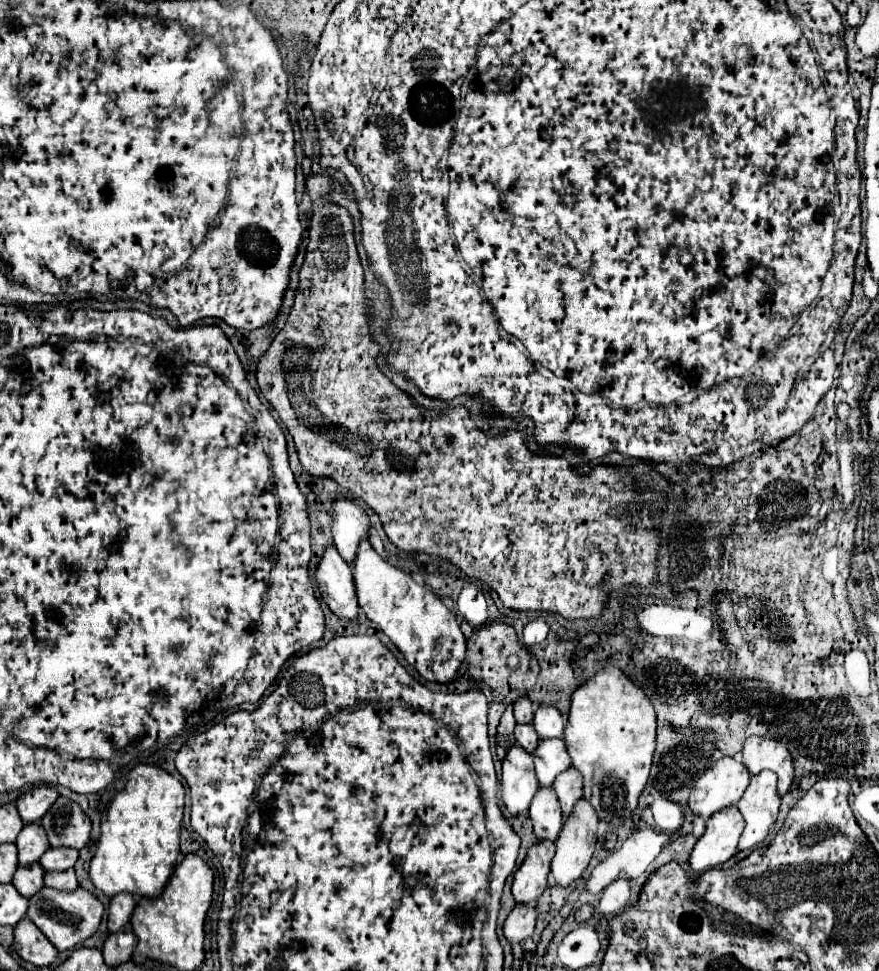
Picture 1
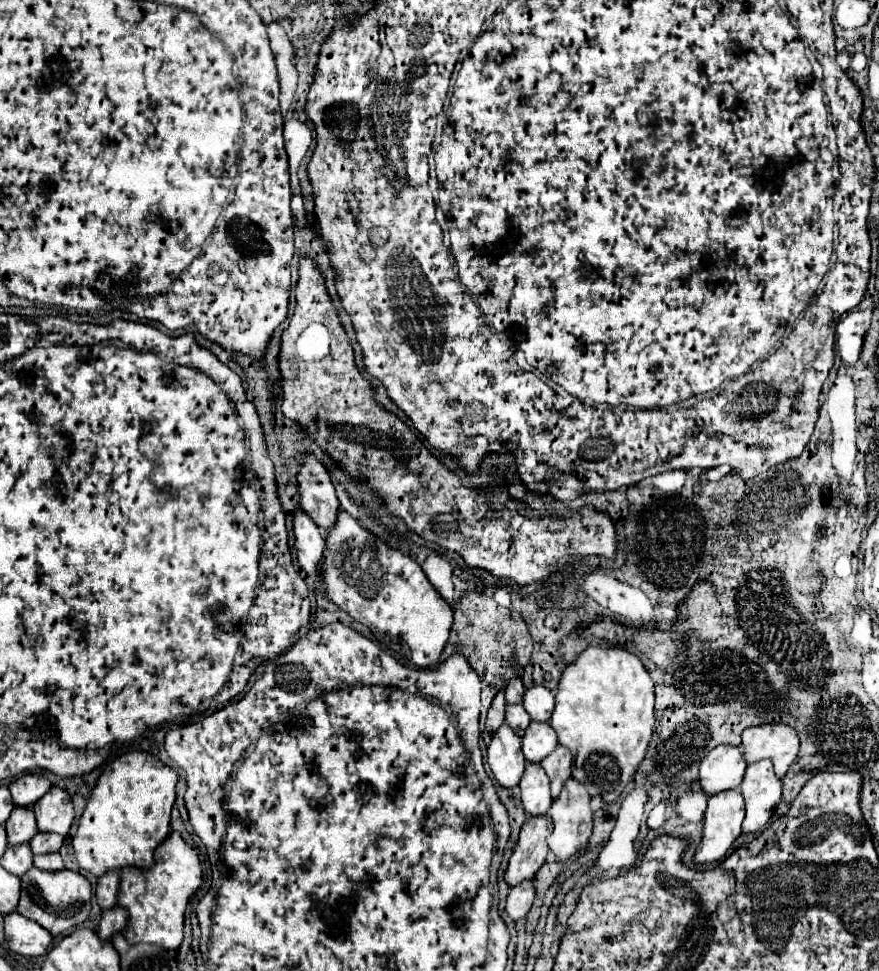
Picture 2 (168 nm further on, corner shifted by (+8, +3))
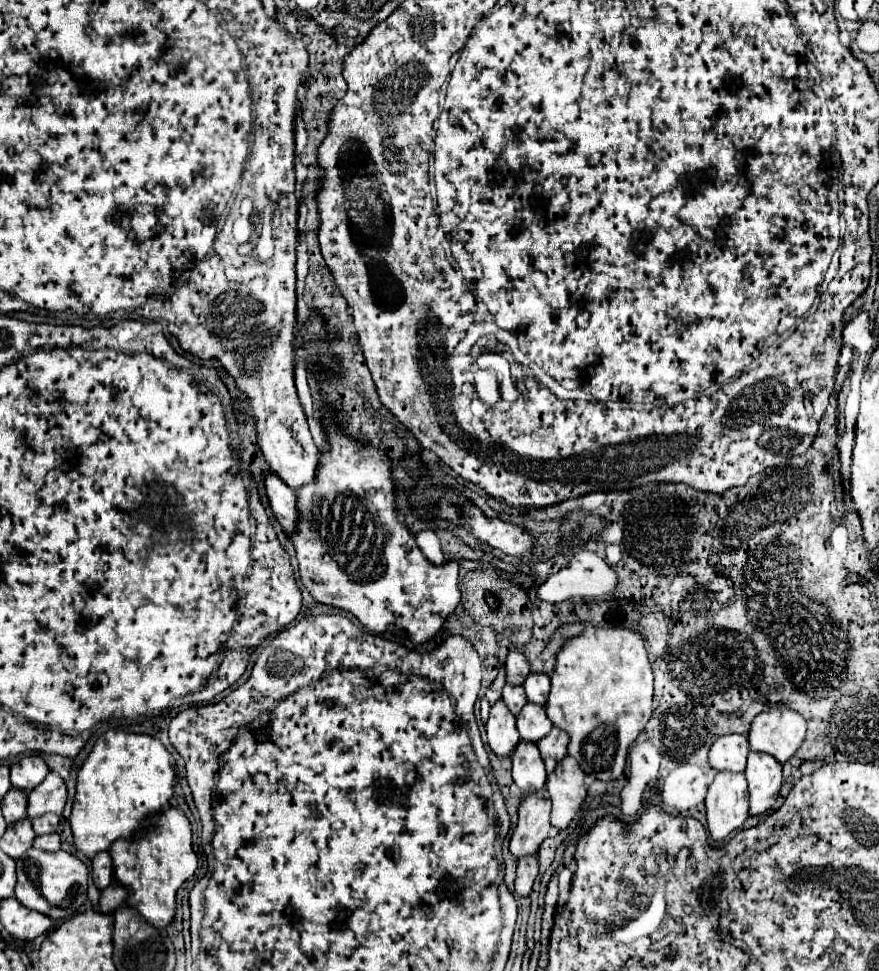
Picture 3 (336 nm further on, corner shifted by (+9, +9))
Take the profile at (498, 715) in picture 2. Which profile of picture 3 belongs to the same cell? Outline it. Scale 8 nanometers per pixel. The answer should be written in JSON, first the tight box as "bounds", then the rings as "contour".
{"bounds":[486,668,506,704],"contour":[[[502,668],[502,670],[498,672],[496,680],[492,682],[492,686],[490,686],[490,688],[488,688],[488,692],[486,692],[486,698],[488,698],[488,702],[490,702],[490,704],[496,704],[496,702],[500,700],[504,684],[506,684],[506,674],[504,674],[504,668]]]}

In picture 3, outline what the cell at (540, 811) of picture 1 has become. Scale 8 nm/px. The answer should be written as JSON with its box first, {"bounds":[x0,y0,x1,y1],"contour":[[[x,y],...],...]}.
{"bounds":[512,740,546,794],"contour":[[[520,740],[520,744],[516,746],[512,756],[512,778],[524,794],[544,788],[546,768],[534,742]]]}

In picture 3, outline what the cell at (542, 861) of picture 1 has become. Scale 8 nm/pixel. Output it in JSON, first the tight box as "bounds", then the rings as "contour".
{"bounds":[510,790,550,858],"contour":[[[546,790],[528,794],[518,810],[518,828],[510,838],[510,852],[516,858],[534,856],[550,832],[550,798]]]}

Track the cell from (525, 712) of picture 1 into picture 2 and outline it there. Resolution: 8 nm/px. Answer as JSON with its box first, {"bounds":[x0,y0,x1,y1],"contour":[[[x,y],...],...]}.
{"bounds":[505,676,525,704],"contour":[[[515,676],[515,678],[511,678],[511,680],[507,682],[505,698],[507,698],[507,702],[509,702],[509,704],[519,704],[519,702],[523,700],[523,692],[525,692],[525,686],[523,686],[521,678],[519,678],[519,676]]]}

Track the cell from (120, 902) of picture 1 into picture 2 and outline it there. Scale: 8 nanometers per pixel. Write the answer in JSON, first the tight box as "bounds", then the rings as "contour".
{"bounds":[95,870,119,910],"contour":[[[109,870],[107,874],[103,874],[97,882],[97,890],[95,890],[95,896],[97,896],[97,902],[99,906],[105,910],[105,908],[111,908],[117,904],[117,892],[119,892],[119,872],[117,870]]]}

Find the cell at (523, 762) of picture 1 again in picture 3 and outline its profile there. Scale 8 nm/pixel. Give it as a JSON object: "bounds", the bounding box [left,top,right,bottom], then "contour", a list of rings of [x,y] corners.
{"bounds":[486,700,520,758],"contour":[[[498,700],[490,710],[490,718],[486,722],[486,734],[488,734],[490,750],[500,758],[512,756],[514,748],[520,742],[516,718],[502,700]]]}

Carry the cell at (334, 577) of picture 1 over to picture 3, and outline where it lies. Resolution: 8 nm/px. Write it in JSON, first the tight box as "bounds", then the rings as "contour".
{"bounds":[266,474,298,534],"contour":[[[270,474],[266,478],[266,494],[274,518],[280,522],[282,530],[290,534],[290,530],[298,526],[298,498],[294,490],[290,490],[276,474]]]}

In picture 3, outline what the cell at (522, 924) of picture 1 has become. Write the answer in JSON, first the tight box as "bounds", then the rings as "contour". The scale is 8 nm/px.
{"bounds":[514,856,538,898],"contour":[[[528,856],[528,858],[518,860],[518,870],[516,870],[514,888],[516,888],[516,894],[518,894],[520,898],[530,896],[532,884],[534,884],[534,880],[536,880],[536,874],[538,874],[538,858],[536,858],[536,856]]]}

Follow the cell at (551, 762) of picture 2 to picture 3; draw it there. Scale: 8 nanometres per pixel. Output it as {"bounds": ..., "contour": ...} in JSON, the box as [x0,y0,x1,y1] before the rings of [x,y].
{"bounds":[536,728,568,772],"contour":[[[552,728],[552,732],[542,740],[538,740],[536,746],[544,758],[546,770],[554,772],[558,762],[568,754],[568,734],[560,728]]]}

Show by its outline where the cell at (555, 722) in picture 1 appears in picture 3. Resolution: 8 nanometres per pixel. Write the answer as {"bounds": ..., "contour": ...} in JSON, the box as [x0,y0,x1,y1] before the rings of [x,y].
{"bounds":[524,672,550,706],"contour":[[[536,672],[528,674],[528,678],[524,682],[524,690],[526,690],[528,702],[544,706],[548,692],[550,692],[550,678],[546,674],[536,674]]]}

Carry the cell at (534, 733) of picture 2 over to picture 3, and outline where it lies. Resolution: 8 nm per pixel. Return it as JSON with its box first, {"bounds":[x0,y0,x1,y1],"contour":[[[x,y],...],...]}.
{"bounds":[516,702,552,742],"contour":[[[528,702],[520,716],[516,716],[516,726],[520,732],[520,738],[526,742],[538,742],[552,730],[552,722],[546,716],[544,706]]]}

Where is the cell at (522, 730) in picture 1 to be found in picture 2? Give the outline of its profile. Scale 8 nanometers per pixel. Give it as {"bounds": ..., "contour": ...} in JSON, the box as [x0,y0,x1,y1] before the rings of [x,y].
{"bounds":[505,704,531,736],"contour":[[[507,704],[505,706],[505,720],[519,736],[523,736],[527,724],[531,722],[531,718],[529,718],[527,710],[523,708],[523,704]]]}

